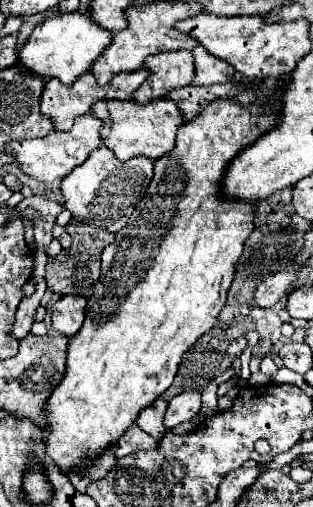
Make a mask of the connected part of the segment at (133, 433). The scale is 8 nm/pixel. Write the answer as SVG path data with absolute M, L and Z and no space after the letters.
M133 425L123 437L121 441L117 441L115 445L115 455L117 457L125 457L129 453L137 453L137 451L149 451L157 447L157 439L149 437L145 431L141 431L137 425Z

